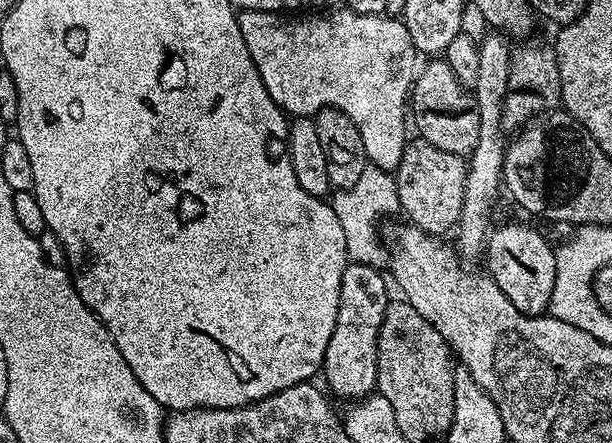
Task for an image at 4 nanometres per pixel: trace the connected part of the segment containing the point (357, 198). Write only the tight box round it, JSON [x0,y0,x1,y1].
[330,164,401,271]

